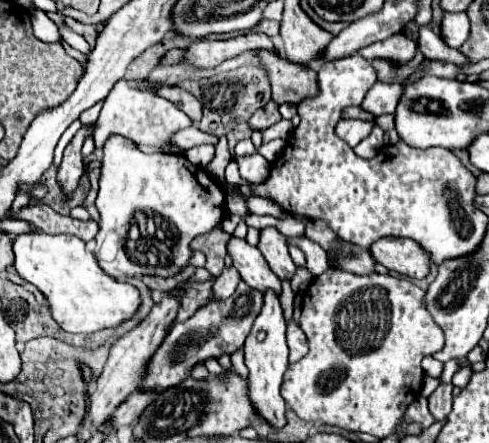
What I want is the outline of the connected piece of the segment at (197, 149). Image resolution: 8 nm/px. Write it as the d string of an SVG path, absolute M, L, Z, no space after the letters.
M194 146L186 152L186 158L196 164L196 166L208 166L210 160L214 158L214 146Z

